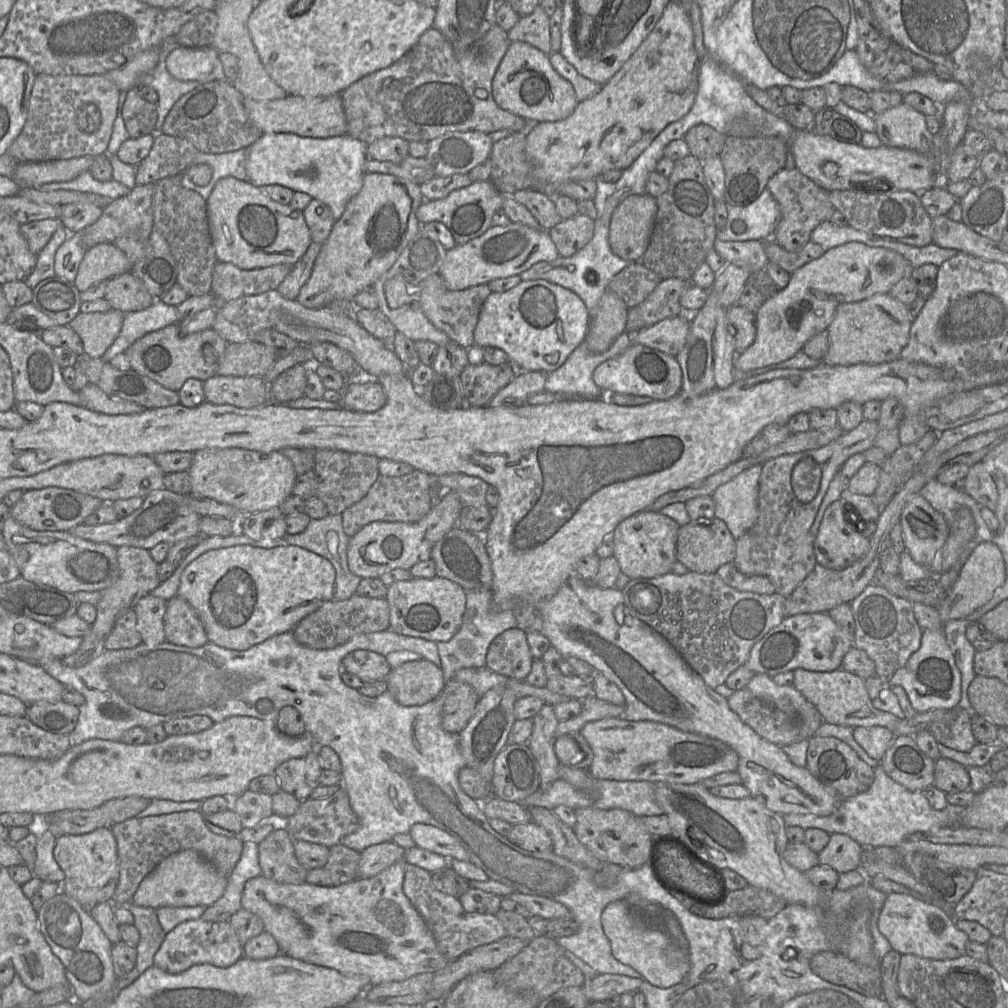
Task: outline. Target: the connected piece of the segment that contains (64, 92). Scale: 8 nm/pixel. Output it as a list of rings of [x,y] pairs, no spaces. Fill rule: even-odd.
[[[37,75],[25,124],[6,152],[18,162],[106,154],[117,116],[119,93],[117,86],[104,75]]]

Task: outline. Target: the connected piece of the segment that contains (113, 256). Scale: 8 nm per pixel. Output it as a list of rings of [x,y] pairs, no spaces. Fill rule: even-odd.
[[[101,243],[87,249],[82,258],[74,285],[80,292],[92,285],[130,272],[133,264],[113,243]]]

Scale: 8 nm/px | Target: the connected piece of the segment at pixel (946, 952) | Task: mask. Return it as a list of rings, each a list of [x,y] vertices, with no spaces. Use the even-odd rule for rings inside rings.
[[[887,894],[878,917],[879,931],[889,941],[892,950],[901,955],[912,954],[932,960],[951,960],[966,954],[968,935],[955,926],[955,919],[942,906],[917,895]]]

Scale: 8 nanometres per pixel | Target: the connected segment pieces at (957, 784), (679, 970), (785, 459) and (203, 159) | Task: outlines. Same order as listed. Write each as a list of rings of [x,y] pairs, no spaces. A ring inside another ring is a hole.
[[[939,758],[934,765],[933,786],[946,794],[966,791],[970,787],[970,775],[960,763]]]
[[[617,900],[614,902],[609,903],[603,910],[602,914],[601,914],[601,925],[603,928],[603,931],[606,935],[606,937],[609,939],[610,944],[611,944],[611,951],[613,956],[620,961],[621,963],[630,966],[631,968],[633,968],[634,970],[636,970],[645,981],[648,981],[649,983],[651,983],[652,985],[656,986],[656,987],[660,987],[660,988],[669,988],[672,987],[678,983],[680,983],[688,974],[689,970],[690,970],[690,950],[689,950],[689,942],[687,940],[687,938],[685,937],[687,942],[684,942],[684,946],[679,946],[675,940],[673,938],[670,937],[669,934],[665,934],[662,931],[658,931],[657,929],[652,929],[652,928],[648,928],[644,922],[642,922],[641,920],[635,918],[630,909],[628,904],[625,902],[625,900]]]
[[[862,420],[855,429],[826,446],[782,455],[763,463],[759,482],[758,518],[755,525],[736,542],[736,568],[745,575],[766,576],[775,586],[776,592],[788,598],[817,565],[810,529],[831,481],[848,458],[874,446],[878,431],[877,421]]]
[[[242,148],[232,152],[219,154],[209,154],[199,152],[190,165],[206,164],[212,169],[212,177],[206,186],[194,184],[185,173],[182,173],[181,183],[190,190],[199,193],[203,199],[207,200],[216,182],[225,177],[234,177],[242,181],[248,181],[245,169],[248,148]]]

